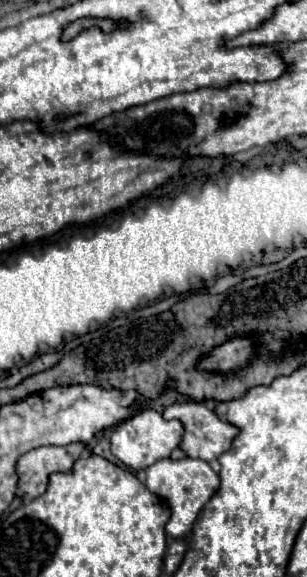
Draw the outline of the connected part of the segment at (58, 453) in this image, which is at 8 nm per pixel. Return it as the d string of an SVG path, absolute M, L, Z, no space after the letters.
M83 444L69 446L39 446L23 454L17 464L17 488L23 498L33 500L47 488L47 478L53 472L71 472L73 462L81 456Z

